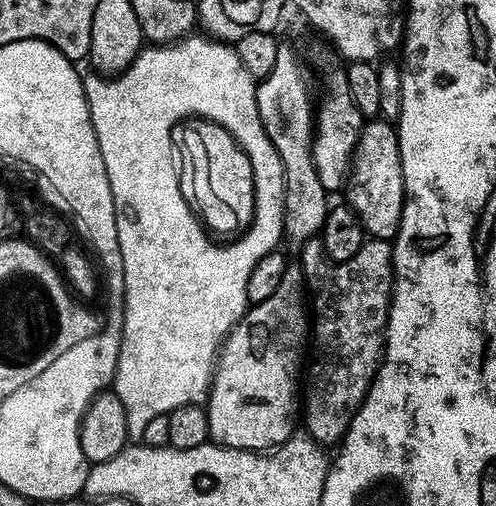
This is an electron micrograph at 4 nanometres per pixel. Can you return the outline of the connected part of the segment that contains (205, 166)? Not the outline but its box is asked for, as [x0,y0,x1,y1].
[178,117,256,230]

